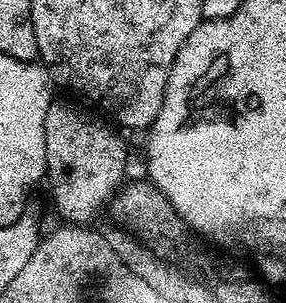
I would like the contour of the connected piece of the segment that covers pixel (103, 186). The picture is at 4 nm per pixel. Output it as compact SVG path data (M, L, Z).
M59 99L52 100L45 117L46 174L48 181L49 179L51 181L54 199L52 202L60 218L73 225L90 224L90 220L110 204L112 196L126 178L124 175L127 167L127 143L115 133L116 128L109 127L110 122L106 118L103 119L75 103L59 101Z

